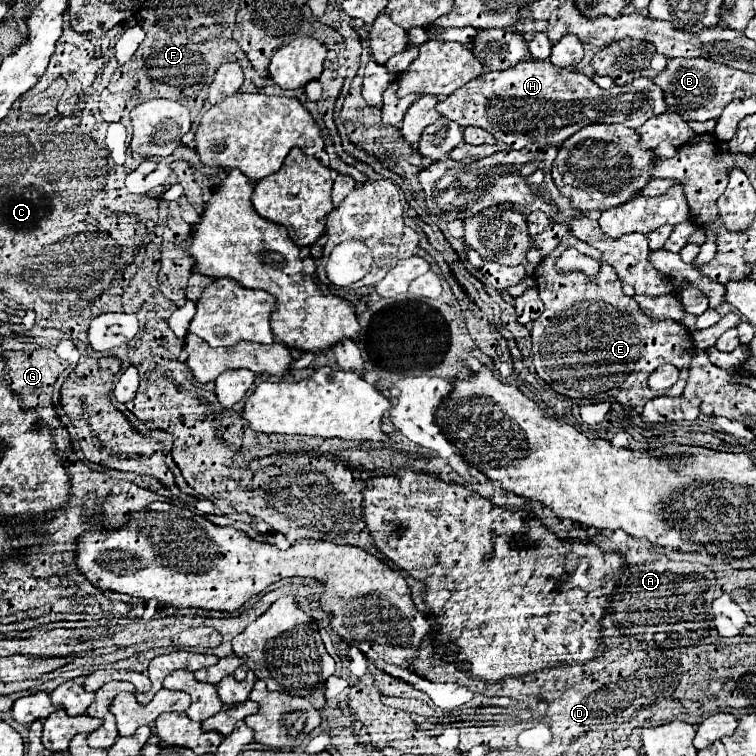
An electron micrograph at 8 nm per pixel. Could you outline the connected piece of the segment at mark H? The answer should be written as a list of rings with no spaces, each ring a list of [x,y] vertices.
[[[530,59],[506,71],[486,71],[478,75],[462,85],[462,89],[440,99],[436,111],[460,127],[474,125],[492,133],[510,149],[524,149],[528,143],[560,147],[562,141],[590,123],[622,123],[636,129],[646,119],[666,113],[668,105],[662,89],[652,79],[640,77],[630,85],[604,91],[580,71]]]

